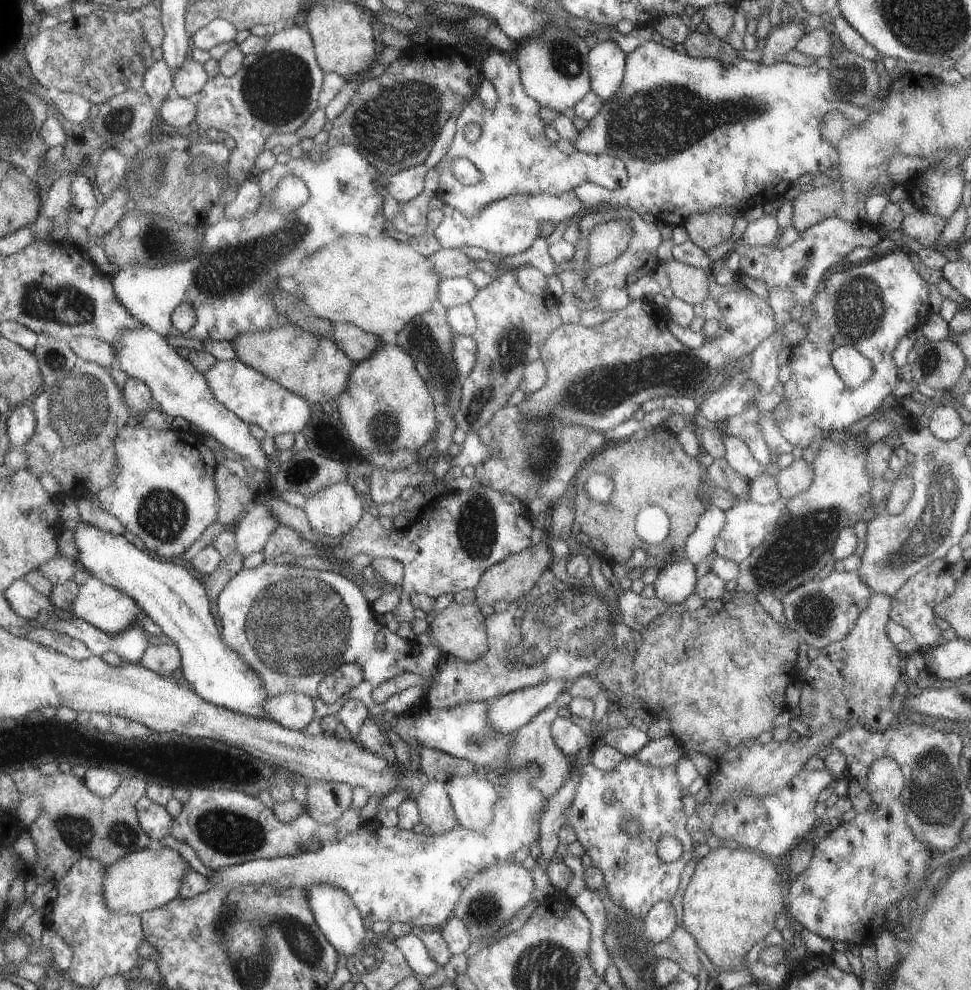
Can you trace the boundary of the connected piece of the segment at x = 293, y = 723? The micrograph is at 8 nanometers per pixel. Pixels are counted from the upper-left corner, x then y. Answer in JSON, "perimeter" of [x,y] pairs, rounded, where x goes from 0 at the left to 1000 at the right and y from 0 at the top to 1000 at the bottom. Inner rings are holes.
{"perimeter":[[[296,699],[289,703],[282,703],[273,709],[271,717],[275,721],[275,726],[282,727],[285,731],[305,738],[313,738],[314,733],[325,727],[324,707],[312,700]]]}

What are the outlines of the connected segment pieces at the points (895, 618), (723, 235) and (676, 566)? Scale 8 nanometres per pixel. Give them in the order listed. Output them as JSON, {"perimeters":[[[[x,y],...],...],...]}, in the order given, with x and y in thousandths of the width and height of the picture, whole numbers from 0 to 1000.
{"perimeters":[[[[973,565],[962,566],[959,570],[955,570],[953,574],[947,574],[946,578],[934,584],[934,588],[928,591],[928,594],[917,604],[916,627],[922,628],[931,634],[937,640],[937,645],[940,645],[944,651],[946,658],[952,658],[954,655],[966,652],[972,645],[969,643],[969,637],[963,631],[961,612],[977,600],[982,598],[984,588],[977,578],[978,570]]],[[[734,210],[724,216],[708,218],[701,227],[705,230],[708,240],[722,253],[728,254],[751,240],[756,224],[757,220],[749,211]]],[[[695,567],[687,570],[671,588],[674,602],[687,610],[701,610],[714,600],[718,582],[716,573],[708,567]]]]}

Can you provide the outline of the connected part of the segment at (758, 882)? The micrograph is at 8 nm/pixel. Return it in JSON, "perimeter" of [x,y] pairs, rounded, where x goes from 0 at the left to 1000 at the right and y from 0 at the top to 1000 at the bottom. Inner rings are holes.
{"perimeter":[[[765,856],[732,858],[718,870],[701,906],[701,935],[712,943],[733,981],[761,978],[770,960],[797,938],[800,923],[807,923],[800,878],[793,867]]]}

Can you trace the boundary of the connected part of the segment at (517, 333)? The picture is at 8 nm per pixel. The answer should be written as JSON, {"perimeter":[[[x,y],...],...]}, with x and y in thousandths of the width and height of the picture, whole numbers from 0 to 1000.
{"perimeter":[[[515,272],[508,285],[491,294],[484,305],[491,322],[491,333],[486,337],[491,347],[491,364],[485,378],[476,382],[475,408],[469,416],[469,426],[480,439],[491,436],[521,408],[525,398],[536,390],[541,370],[555,362],[557,347],[579,325],[576,318],[565,315],[560,299],[545,297],[531,284],[525,272]]]}

